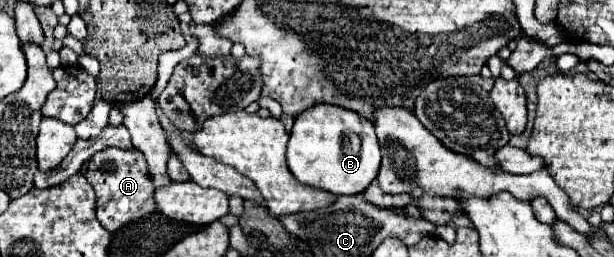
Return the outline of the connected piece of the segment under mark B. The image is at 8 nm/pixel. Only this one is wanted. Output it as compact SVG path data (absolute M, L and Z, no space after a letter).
M315 105L295 117L287 143L287 165L301 183L333 195L359 195L377 177L379 163L377 135L365 117L335 105Z

